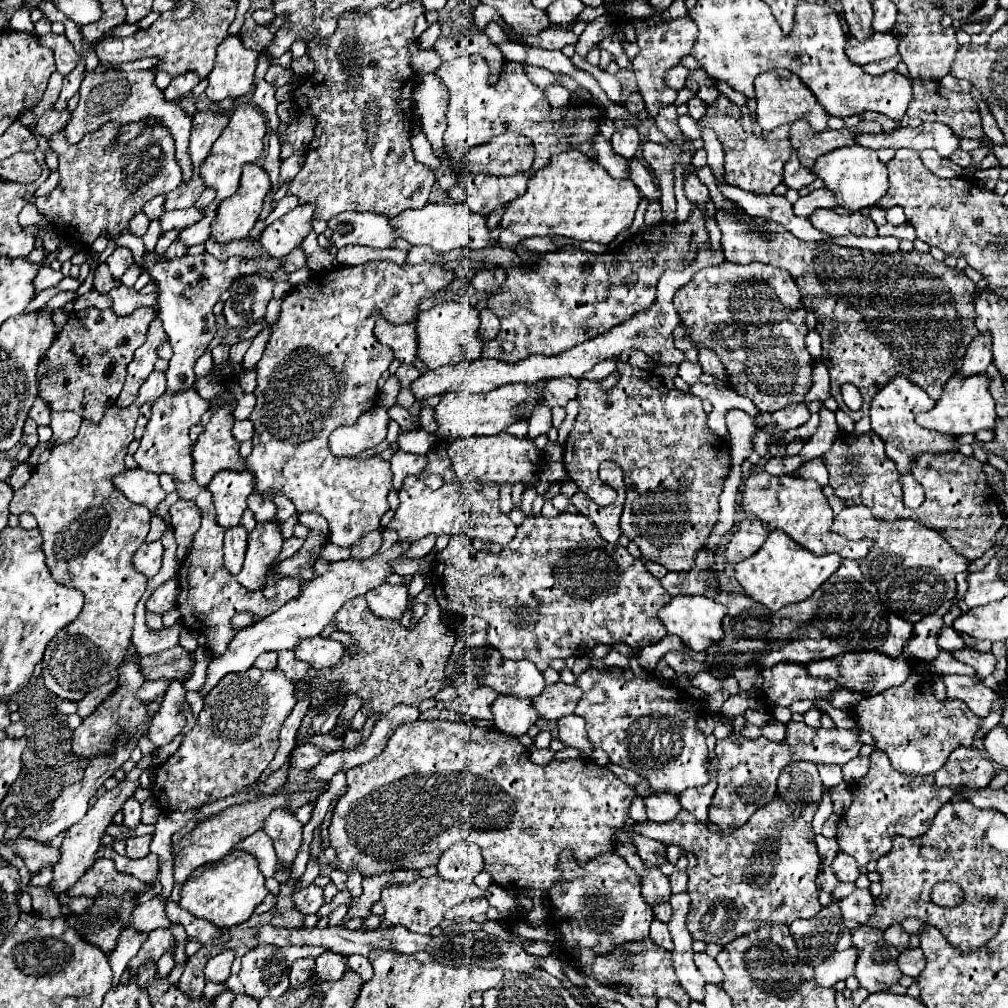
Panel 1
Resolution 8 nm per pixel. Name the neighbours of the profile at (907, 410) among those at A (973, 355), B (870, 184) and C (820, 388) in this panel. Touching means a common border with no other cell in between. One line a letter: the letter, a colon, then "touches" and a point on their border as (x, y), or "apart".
A: apart
B: apart
C: apart

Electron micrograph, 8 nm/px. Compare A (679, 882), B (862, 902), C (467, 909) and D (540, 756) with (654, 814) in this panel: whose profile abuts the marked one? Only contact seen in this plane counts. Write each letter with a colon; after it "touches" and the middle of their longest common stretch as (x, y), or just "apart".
A: apart
B: apart
C: apart
D: apart

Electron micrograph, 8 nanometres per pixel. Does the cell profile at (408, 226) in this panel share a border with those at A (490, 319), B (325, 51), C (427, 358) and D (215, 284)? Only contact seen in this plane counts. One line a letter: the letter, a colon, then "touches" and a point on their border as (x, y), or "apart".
A: apart
B: touches (409, 208)
C: apart
D: apart

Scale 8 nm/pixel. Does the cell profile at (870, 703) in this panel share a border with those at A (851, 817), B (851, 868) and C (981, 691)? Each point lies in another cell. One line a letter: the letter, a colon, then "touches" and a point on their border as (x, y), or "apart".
A: touches (919, 774)
B: apart
C: touches (966, 706)

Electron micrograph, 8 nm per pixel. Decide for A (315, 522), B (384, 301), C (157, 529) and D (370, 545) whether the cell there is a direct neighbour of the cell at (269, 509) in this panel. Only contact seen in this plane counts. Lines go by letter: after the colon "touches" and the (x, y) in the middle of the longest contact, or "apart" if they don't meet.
A: apart
B: touches (262, 494)
C: apart
D: apart

